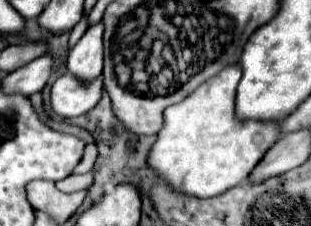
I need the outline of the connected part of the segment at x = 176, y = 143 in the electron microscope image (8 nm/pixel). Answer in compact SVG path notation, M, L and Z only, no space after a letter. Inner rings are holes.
M231 65L217 73L217 77L205 81L205 85L195 89L189 97L185 97L185 101L165 109L163 127L147 155L147 163L159 173L159 177L163 177L169 189L201 199L225 193L227 189L243 183L265 151L281 137L281 133L277 133L279 121L241 123L235 119L235 89L239 79L241 69ZM267 129L275 129L275 135L269 135L269 143Z

